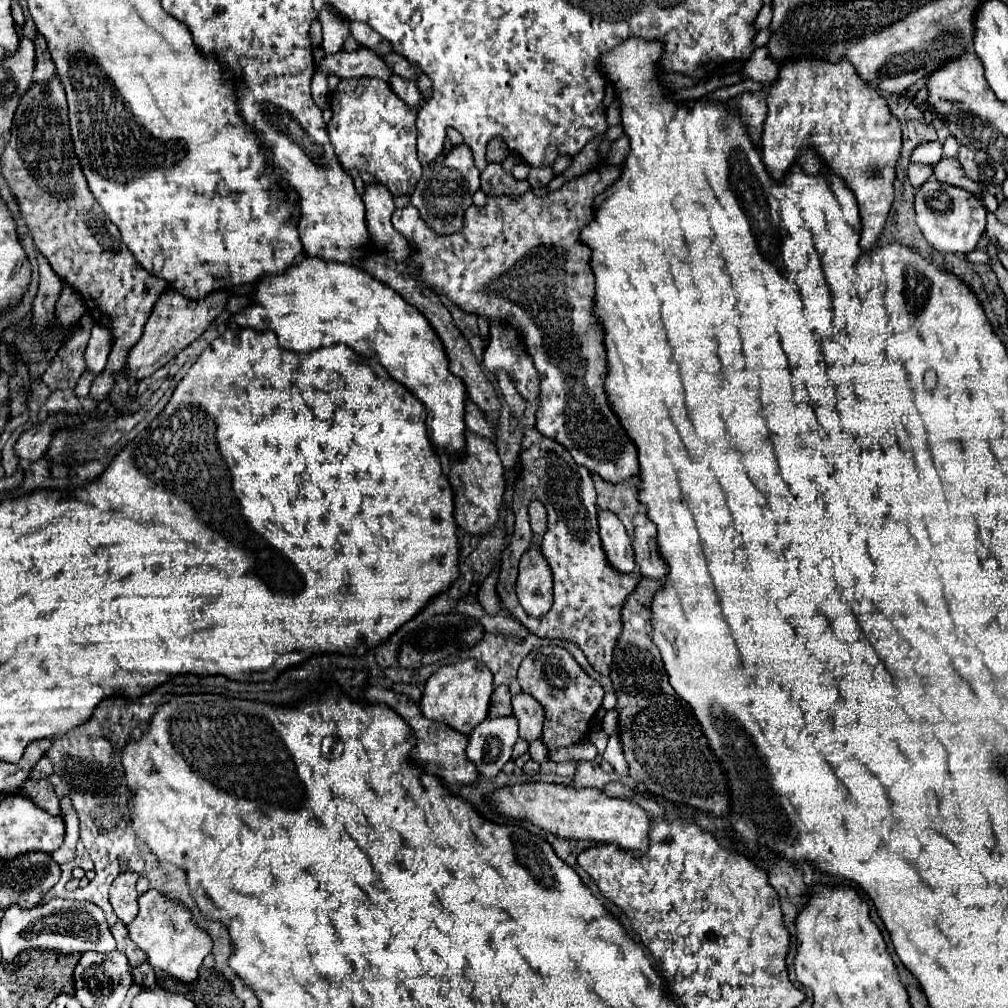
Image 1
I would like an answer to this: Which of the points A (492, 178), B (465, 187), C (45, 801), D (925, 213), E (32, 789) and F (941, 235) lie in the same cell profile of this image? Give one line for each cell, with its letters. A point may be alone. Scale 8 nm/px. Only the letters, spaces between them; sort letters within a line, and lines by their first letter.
A
B
C E
D F

